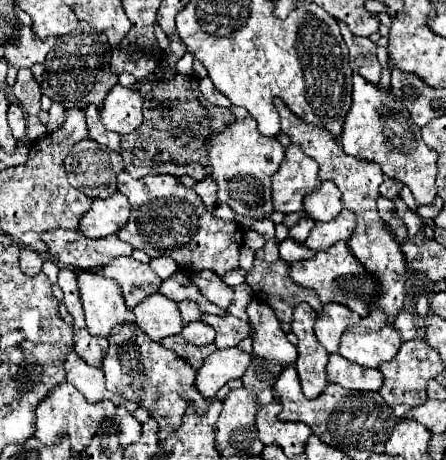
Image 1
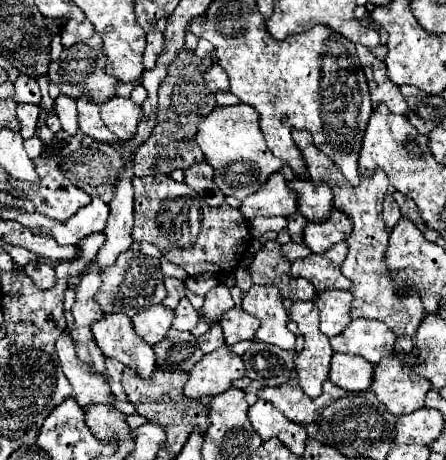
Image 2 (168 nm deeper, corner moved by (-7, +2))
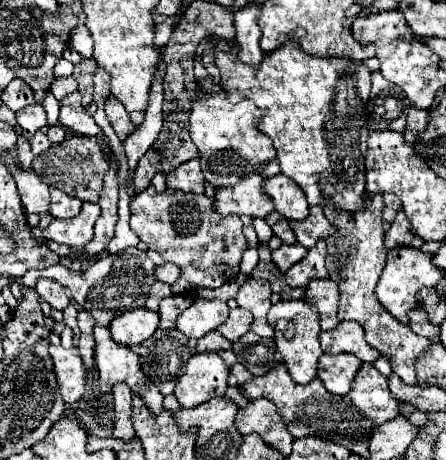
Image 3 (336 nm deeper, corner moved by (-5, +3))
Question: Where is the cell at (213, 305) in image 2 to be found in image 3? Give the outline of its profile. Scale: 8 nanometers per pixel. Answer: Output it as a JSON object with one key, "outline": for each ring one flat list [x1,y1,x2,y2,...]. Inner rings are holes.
{"outline":[[194,300,192,306,182,312,178,318,176,328,186,334,188,338,200,338,212,330,216,330,220,324,226,322,228,316,228,304,222,300]]}

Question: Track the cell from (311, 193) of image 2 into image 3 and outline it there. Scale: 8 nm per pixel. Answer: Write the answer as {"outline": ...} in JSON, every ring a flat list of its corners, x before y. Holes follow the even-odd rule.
{"outline":[[284,174,266,180,266,194,272,196,276,210,288,220,306,220,308,202,304,198,304,192]]}

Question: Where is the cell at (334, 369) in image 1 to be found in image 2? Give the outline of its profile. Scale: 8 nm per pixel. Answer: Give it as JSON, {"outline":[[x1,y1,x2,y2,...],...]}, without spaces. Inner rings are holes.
{"outline":[[334,353,328,379,336,387,358,393,358,391,366,391,370,387,372,373,374,373,374,365,364,361,362,357,352,357,346,353]]}

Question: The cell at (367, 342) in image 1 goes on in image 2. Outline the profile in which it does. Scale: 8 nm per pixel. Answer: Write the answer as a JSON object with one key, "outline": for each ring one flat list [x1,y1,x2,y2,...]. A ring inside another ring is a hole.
{"outline":[[354,319,340,335,330,339,330,347,340,353,360,355,370,363,378,363,382,357,392,355,396,335,380,323,370,319]]}

